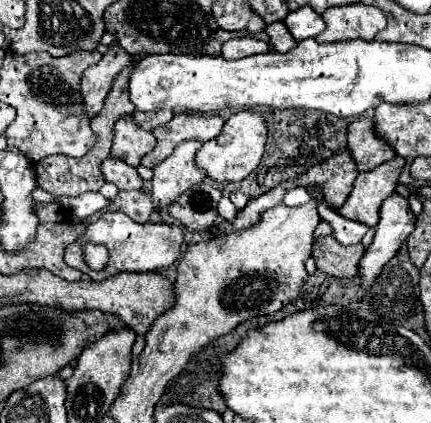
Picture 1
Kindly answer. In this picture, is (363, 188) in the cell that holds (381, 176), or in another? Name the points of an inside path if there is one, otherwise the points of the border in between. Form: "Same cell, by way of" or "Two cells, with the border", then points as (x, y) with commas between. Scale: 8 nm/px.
Same cell, by way of (376, 189)

